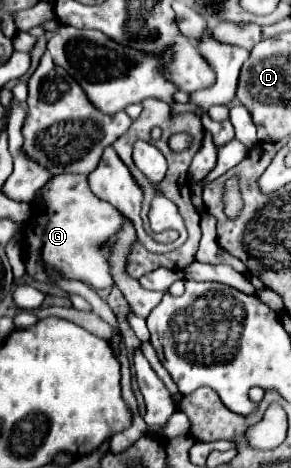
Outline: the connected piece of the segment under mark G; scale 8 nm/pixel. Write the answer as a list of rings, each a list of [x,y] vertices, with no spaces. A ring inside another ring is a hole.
[[[61,173],[51,177],[35,201],[41,201],[41,209],[33,209],[35,215],[27,219],[23,225],[23,263],[27,273],[41,283],[55,285],[55,277],[77,279],[95,289],[113,287],[113,275],[109,265],[109,243],[115,241],[119,229],[127,221],[123,213],[119,213],[107,201],[101,201],[89,191],[87,175]]]

